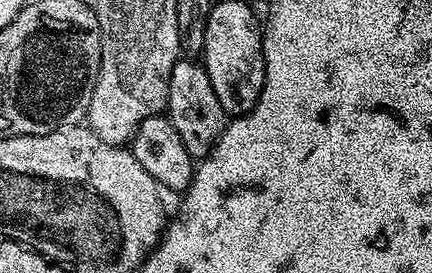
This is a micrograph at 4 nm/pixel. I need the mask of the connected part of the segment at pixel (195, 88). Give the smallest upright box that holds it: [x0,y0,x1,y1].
[166,57,226,161]

